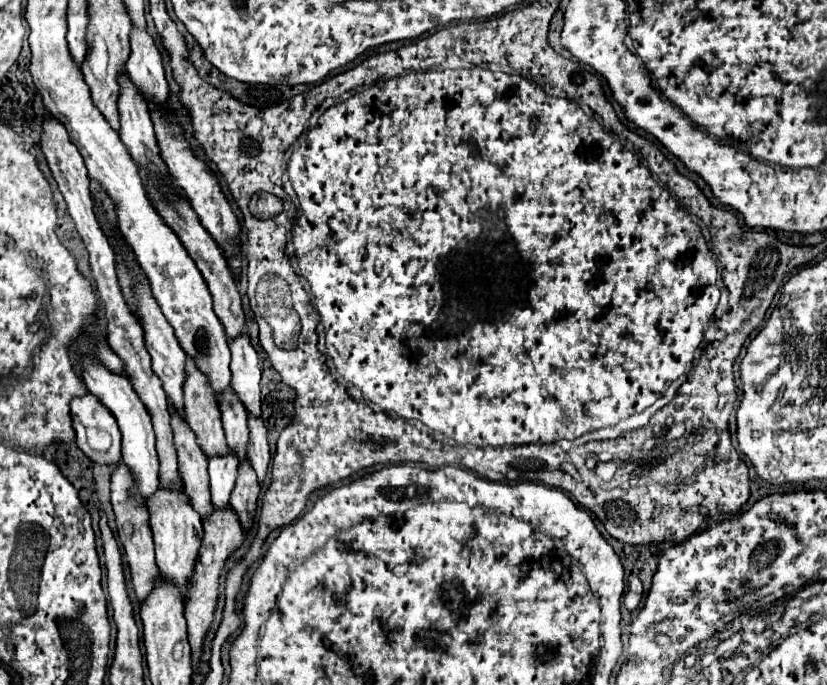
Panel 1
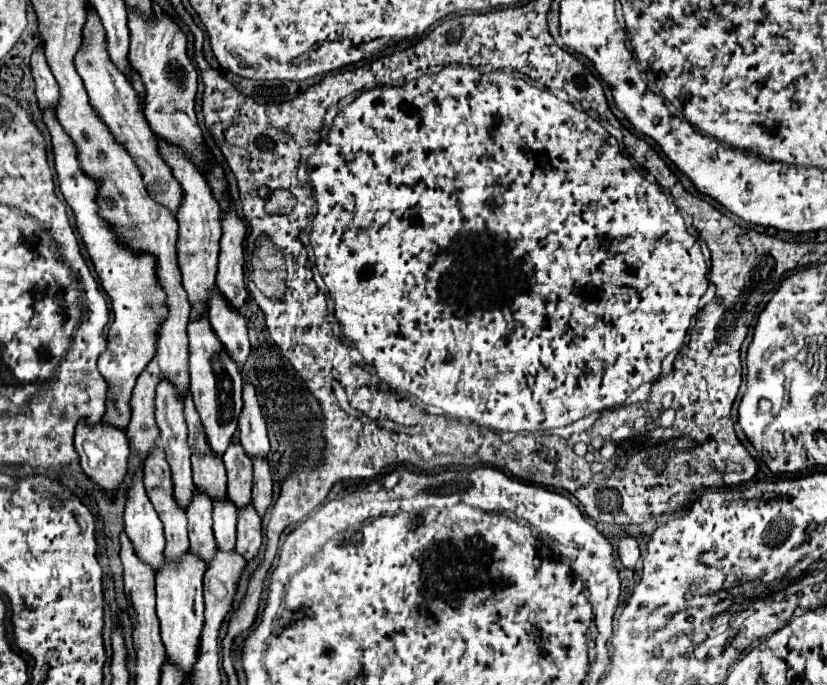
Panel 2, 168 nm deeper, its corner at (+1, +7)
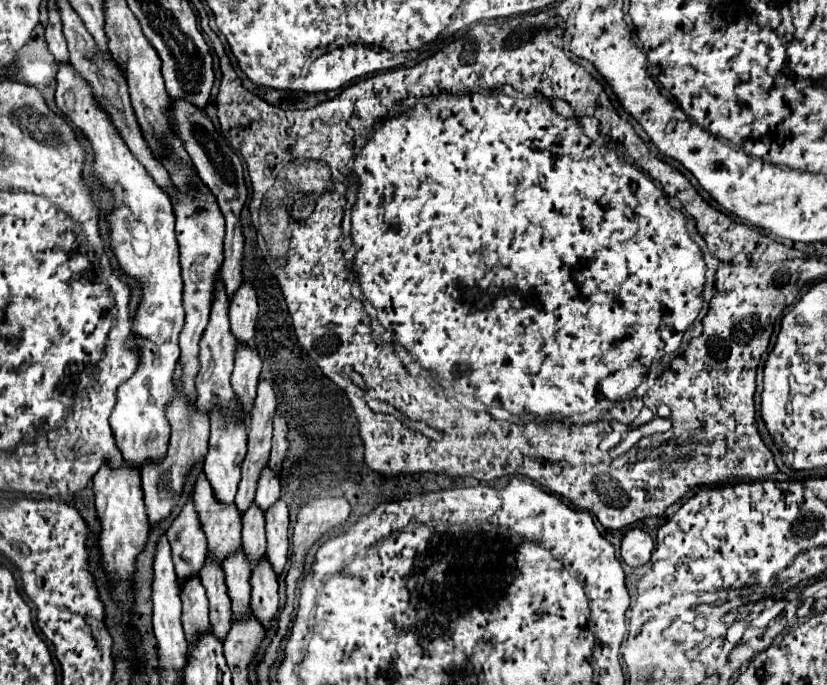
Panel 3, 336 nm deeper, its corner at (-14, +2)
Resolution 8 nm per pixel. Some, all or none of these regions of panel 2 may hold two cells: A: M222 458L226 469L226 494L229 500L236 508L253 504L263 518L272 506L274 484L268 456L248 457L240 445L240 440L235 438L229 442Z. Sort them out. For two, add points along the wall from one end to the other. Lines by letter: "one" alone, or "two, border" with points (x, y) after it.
A: two, border (252, 458), (251, 481), (252, 503)

